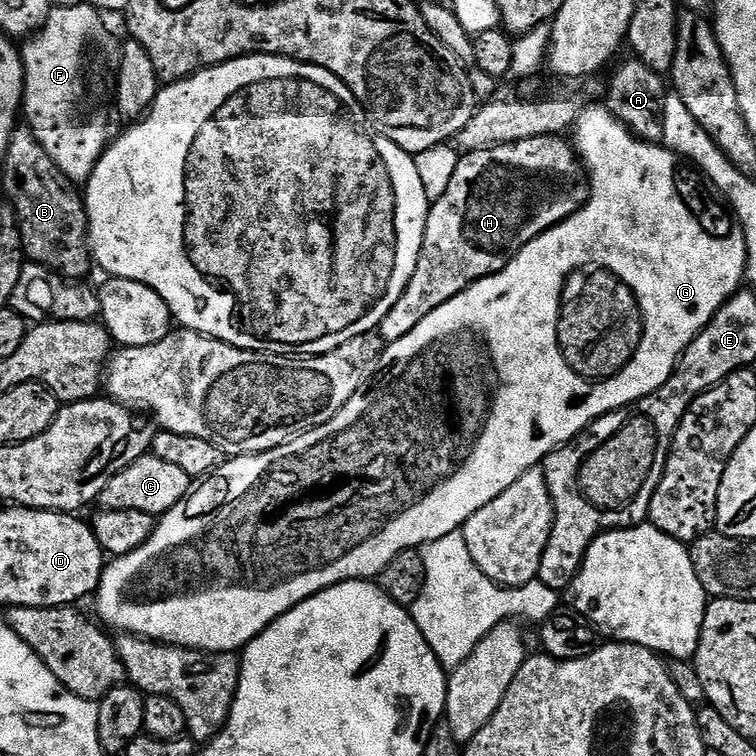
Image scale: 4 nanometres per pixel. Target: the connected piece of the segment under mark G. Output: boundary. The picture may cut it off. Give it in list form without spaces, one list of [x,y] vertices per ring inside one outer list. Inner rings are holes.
[[[608,114],[605,117],[605,120],[585,119],[584,128],[575,129],[576,155],[590,177],[588,201],[570,219],[555,224],[550,230],[531,240],[502,271],[476,280],[466,290],[450,298],[450,302],[426,314],[426,318],[422,318],[422,322],[418,322],[418,326],[414,326],[410,334],[391,341],[380,355],[365,384],[356,391],[354,398],[350,398],[350,402],[346,402],[346,406],[342,406],[342,410],[338,410],[338,414],[334,414],[334,418],[330,418],[330,422],[304,432],[295,440],[289,440],[269,452],[225,459],[220,467],[189,488],[188,495],[182,498],[182,502],[178,502],[178,506],[174,506],[157,519],[156,528],[145,544],[138,546],[138,550],[130,554],[115,557],[105,567],[100,585],[94,593],[94,601],[96,600],[96,612],[101,616],[99,619],[109,629],[117,628],[117,633],[142,636],[145,640],[162,644],[175,644],[177,648],[198,648],[202,652],[236,652],[243,649],[263,628],[270,626],[278,617],[301,604],[306,598],[344,580],[372,580],[379,577],[380,571],[390,566],[390,562],[394,562],[394,558],[398,558],[398,554],[402,554],[406,549],[419,549],[446,534],[461,531],[465,522],[475,512],[482,510],[486,502],[494,502],[494,498],[498,498],[502,490],[510,490],[510,486],[514,486],[514,482],[518,482],[522,474],[537,467],[555,448],[570,443],[598,417],[607,412],[617,412],[627,404],[637,403],[671,378],[676,363],[690,346],[690,342],[694,342],[698,333],[716,317],[720,307],[733,294],[741,291],[746,280],[746,238],[735,215],[717,199],[707,179],[697,175],[670,149],[660,144],[650,144],[647,140],[639,140],[615,116]],[[600,261],[606,271],[613,272],[636,295],[640,311],[644,313],[644,333],[634,358],[617,376],[603,382],[593,382],[582,379],[566,362],[558,342],[558,322],[560,301],[564,298],[564,285],[567,284],[568,277],[573,272],[587,269]]]

